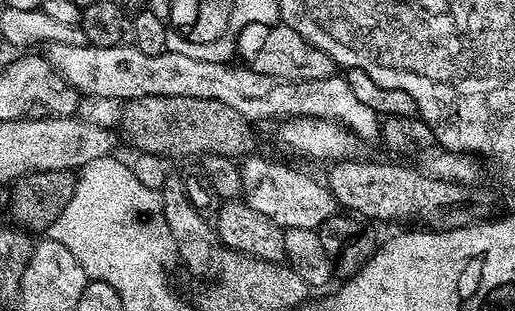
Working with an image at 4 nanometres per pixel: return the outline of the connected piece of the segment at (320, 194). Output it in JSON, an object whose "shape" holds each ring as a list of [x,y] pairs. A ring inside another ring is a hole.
{"shape":[[[247,156],[241,159],[242,168],[242,192],[244,200],[260,216],[268,216],[283,231],[292,228],[308,228],[317,230],[324,224],[324,220],[334,217],[336,203],[330,195],[330,189],[321,181],[318,182],[310,174],[302,170],[293,170],[282,162],[273,162],[270,158],[258,158],[259,156]]]}

